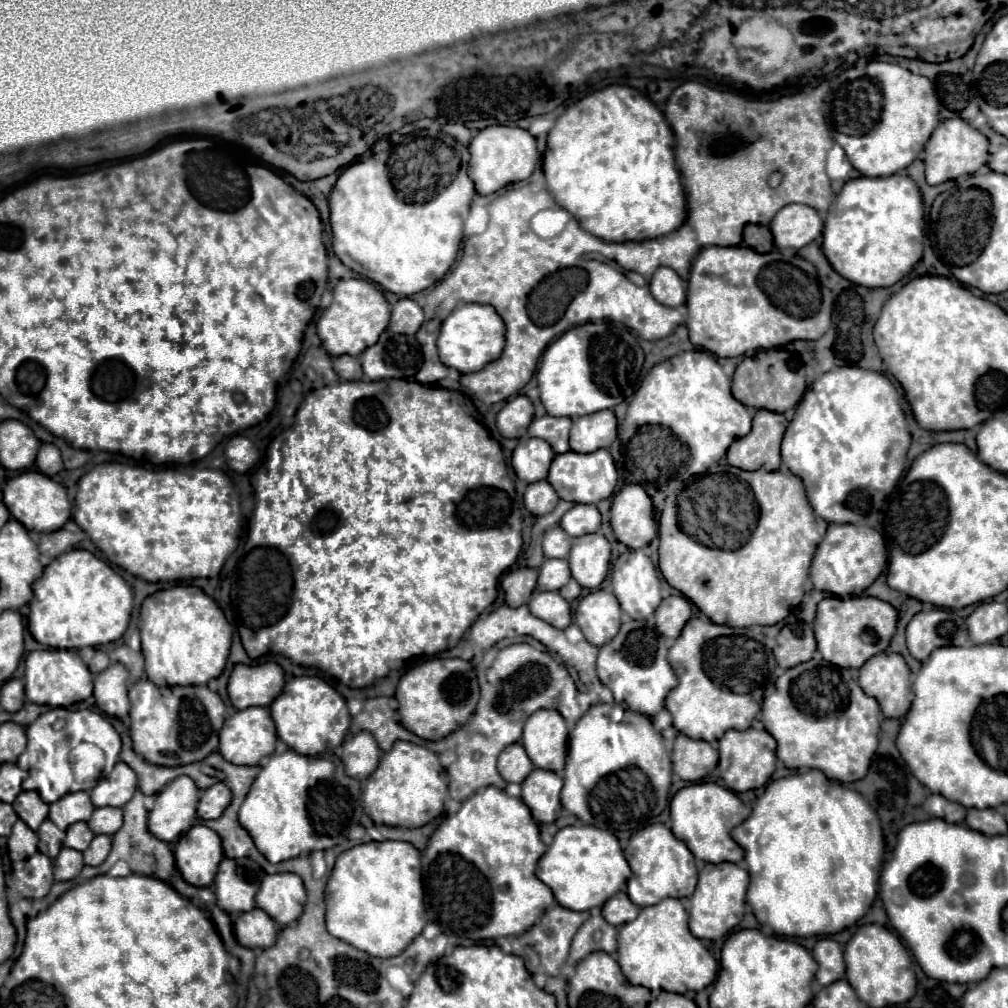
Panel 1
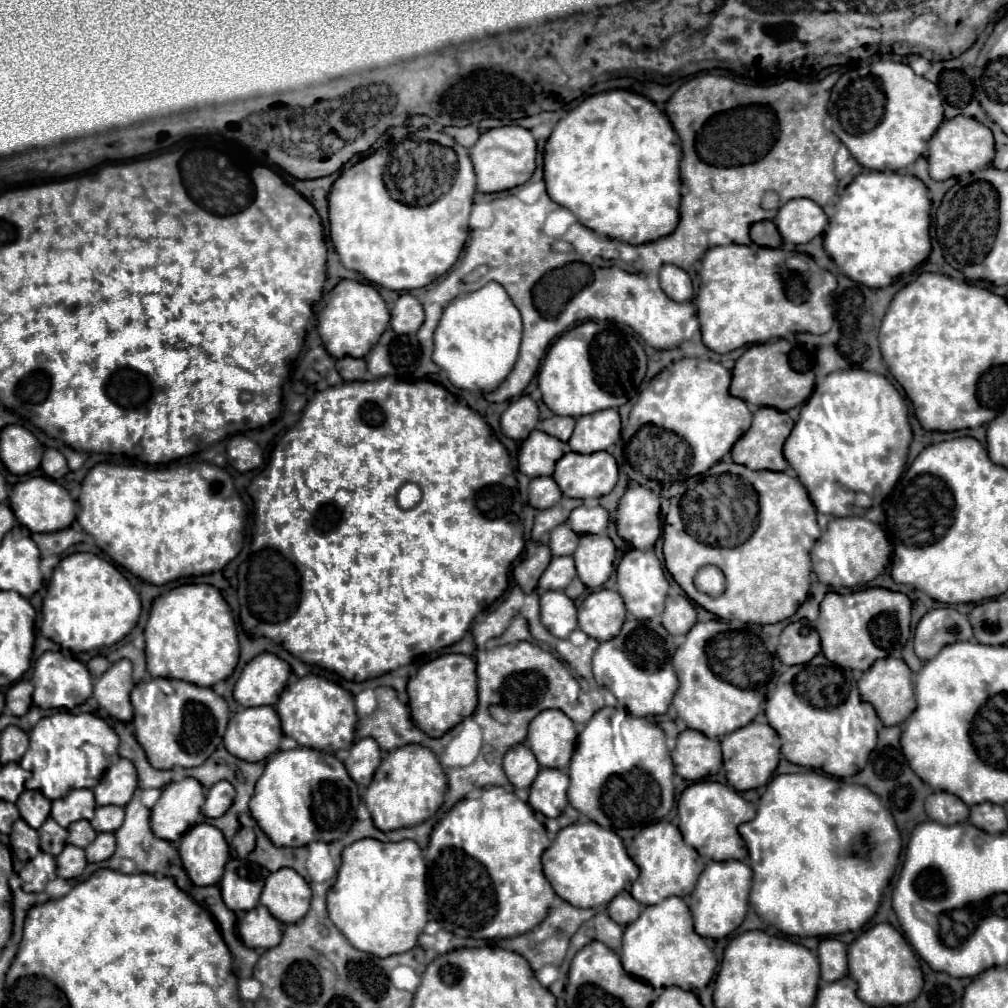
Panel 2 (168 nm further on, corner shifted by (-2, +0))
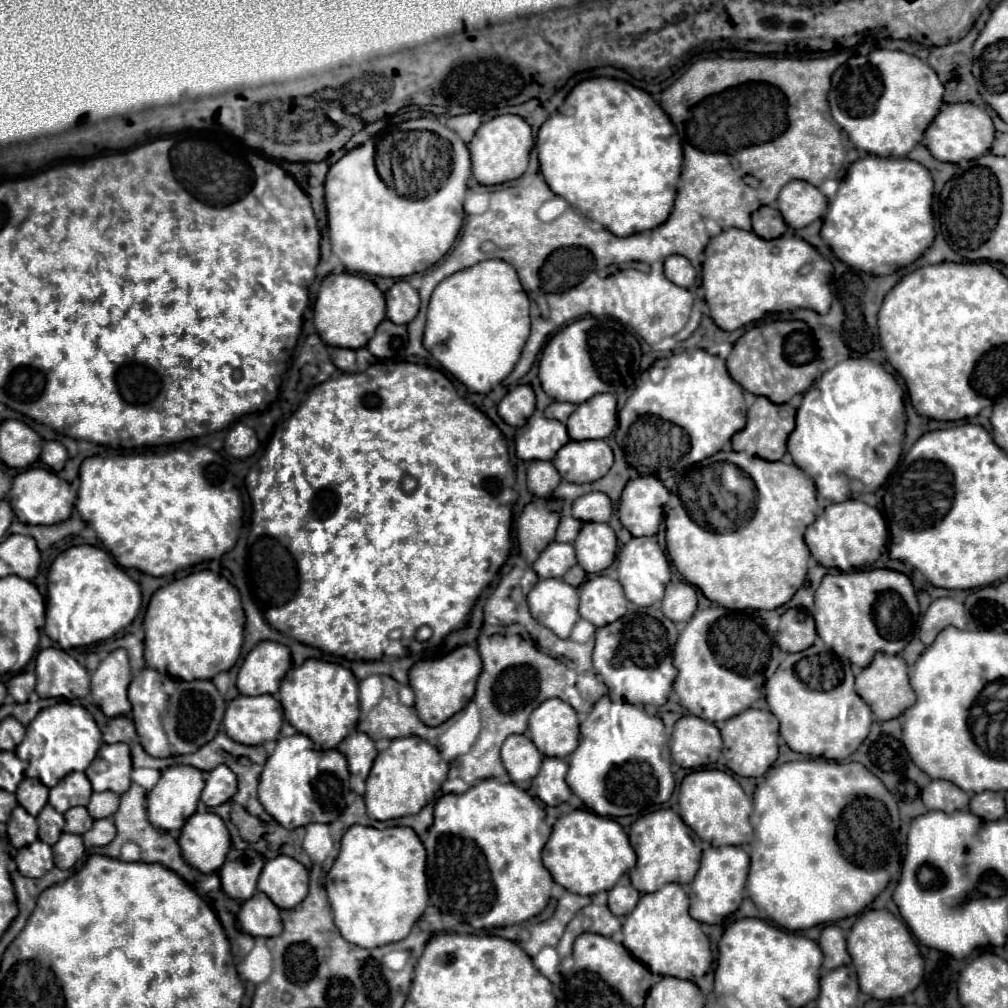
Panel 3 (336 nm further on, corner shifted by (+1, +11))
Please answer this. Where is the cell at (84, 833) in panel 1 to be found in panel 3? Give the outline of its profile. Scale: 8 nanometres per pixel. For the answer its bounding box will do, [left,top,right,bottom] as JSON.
[65,806,93,834]

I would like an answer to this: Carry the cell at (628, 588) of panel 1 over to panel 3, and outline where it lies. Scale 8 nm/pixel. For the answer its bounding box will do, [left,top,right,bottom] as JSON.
[619,538,671,606]

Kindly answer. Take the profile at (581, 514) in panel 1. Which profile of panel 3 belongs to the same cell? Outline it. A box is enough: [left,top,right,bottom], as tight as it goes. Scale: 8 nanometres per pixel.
[573,492,611,522]

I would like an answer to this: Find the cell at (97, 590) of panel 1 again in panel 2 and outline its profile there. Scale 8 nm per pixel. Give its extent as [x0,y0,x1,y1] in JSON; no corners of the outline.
[42,553,140,653]

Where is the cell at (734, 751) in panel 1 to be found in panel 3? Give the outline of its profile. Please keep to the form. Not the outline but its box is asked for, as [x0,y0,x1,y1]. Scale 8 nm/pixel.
[721,708,779,776]

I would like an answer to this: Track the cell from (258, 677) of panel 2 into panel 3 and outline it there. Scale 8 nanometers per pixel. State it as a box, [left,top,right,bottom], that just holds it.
[237,642,291,696]

